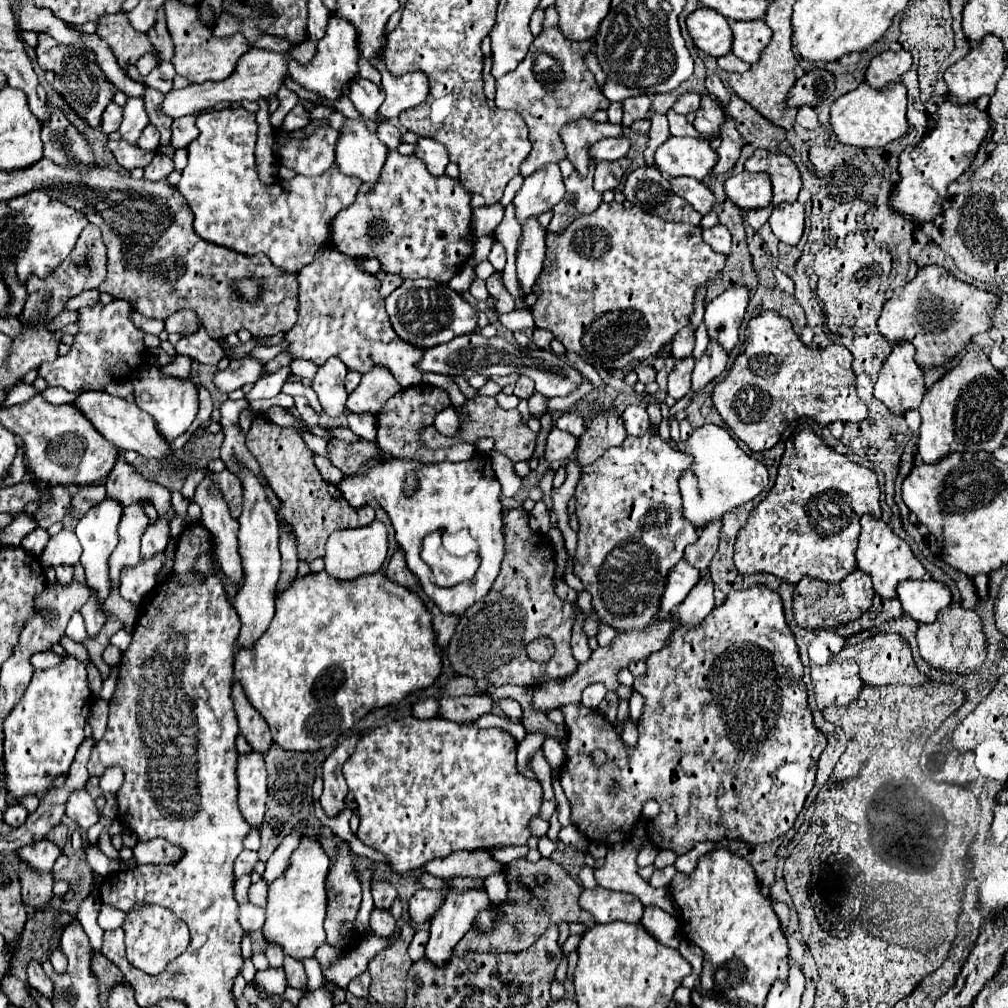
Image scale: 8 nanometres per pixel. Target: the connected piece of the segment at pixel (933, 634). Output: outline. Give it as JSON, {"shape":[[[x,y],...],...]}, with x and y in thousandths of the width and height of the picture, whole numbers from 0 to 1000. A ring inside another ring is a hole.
{"shape":[[[942,600],[933,606],[927,618],[915,618],[911,622],[911,646],[913,652],[927,664],[933,664],[942,670],[960,670],[970,666],[978,656],[978,628],[974,624],[974,612],[966,604],[954,600]],[[962,608],[962,610],[958,610]]]}

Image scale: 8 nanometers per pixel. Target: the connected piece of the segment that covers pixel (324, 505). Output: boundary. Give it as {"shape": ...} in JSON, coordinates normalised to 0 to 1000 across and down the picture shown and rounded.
{"shape":[[[264,412],[252,414],[250,424],[244,430],[244,443],[254,453],[270,487],[280,497],[278,515],[286,517],[296,533],[296,553],[308,559],[310,555],[321,551],[323,535],[331,525],[363,523],[371,517],[371,505],[367,501],[361,501],[357,505],[347,503],[345,497],[337,491],[337,485],[321,477],[315,469],[310,455],[312,449],[302,439],[300,430],[296,430],[294,426],[272,422],[262,414]]]}

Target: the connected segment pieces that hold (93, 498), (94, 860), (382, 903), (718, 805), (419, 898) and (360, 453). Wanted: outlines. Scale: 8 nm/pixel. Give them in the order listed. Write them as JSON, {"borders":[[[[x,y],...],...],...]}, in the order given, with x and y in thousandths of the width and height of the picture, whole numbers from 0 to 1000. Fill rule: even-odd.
{"borders":[[[[85,481],[71,493],[71,505],[75,509],[83,511],[87,507],[87,503],[91,503],[91,499],[99,499],[103,495],[103,491],[105,491],[103,481]]],[[[85,836],[83,844],[85,844],[85,852],[87,852],[89,862],[91,862],[93,866],[97,866],[99,870],[105,870],[105,868],[109,868],[109,866],[113,866],[113,864],[119,862],[119,856],[107,852],[107,850],[99,844],[99,838],[97,838],[97,836]]],[[[379,874],[379,876],[369,876],[369,890],[371,890],[373,902],[387,902],[395,886],[387,876]]],[[[746,580],[744,584],[738,586],[724,586],[720,596],[714,602],[708,602],[706,608],[698,614],[698,618],[694,618],[692,622],[673,622],[667,628],[667,634],[655,646],[643,650],[641,658],[643,658],[643,666],[635,674],[629,674],[629,684],[639,691],[639,703],[633,715],[635,731],[629,741],[623,741],[615,733],[615,729],[611,727],[611,723],[601,711],[579,701],[577,697],[565,697],[563,701],[558,701],[560,715],[563,721],[563,741],[562,741],[562,755],[556,763],[556,777],[567,801],[567,816],[585,834],[595,834],[605,838],[617,832],[617,824],[625,824],[627,816],[631,816],[631,813],[637,809],[637,801],[641,799],[641,795],[651,795],[655,799],[655,807],[645,814],[645,834],[651,842],[667,842],[671,844],[671,848],[685,844],[694,834],[714,834],[722,830],[722,832],[738,832],[742,836],[760,836],[778,828],[788,818],[788,813],[796,805],[800,789],[808,779],[810,757],[815,743],[819,741],[819,731],[815,725],[810,723],[806,715],[806,705],[800,695],[800,680],[796,676],[798,662],[794,658],[788,630],[782,624],[778,614],[774,590],[764,586],[760,580]],[[587,743],[597,743],[603,749],[603,755],[597,761],[587,759],[585,755]]],[[[415,882],[409,892],[407,892],[407,910],[409,914],[413,916],[419,916],[419,914],[427,914],[429,908],[433,906],[433,902],[438,898],[438,892],[440,888],[433,886],[433,884],[427,884],[427,882]]],[[[327,438],[325,439],[325,447],[327,447],[327,457],[331,463],[335,463],[337,467],[341,467],[341,471],[351,471],[355,469],[361,459],[367,457],[377,457],[379,447],[375,445],[375,439],[367,439],[367,438],[351,438],[351,439],[343,439],[343,438]]]]}

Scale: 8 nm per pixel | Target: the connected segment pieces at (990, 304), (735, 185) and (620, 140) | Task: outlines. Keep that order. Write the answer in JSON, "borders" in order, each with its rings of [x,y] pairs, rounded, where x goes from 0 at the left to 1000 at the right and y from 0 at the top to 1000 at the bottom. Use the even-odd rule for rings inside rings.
{"borders":[[[[933,263],[915,265],[905,279],[889,287],[877,301],[871,316],[873,330],[885,340],[901,336],[909,344],[909,360],[917,364],[929,364],[942,358],[952,350],[966,332],[982,324],[982,314],[990,303],[990,293],[974,289],[948,277]],[[927,303],[935,303],[937,309],[927,309]]],[[[736,170],[732,174],[724,174],[718,180],[718,189],[722,197],[734,207],[752,207],[762,205],[766,199],[764,178],[758,172]]],[[[607,136],[607,138],[595,138],[585,146],[585,156],[589,160],[613,160],[617,158],[625,148],[623,136]]]]}

